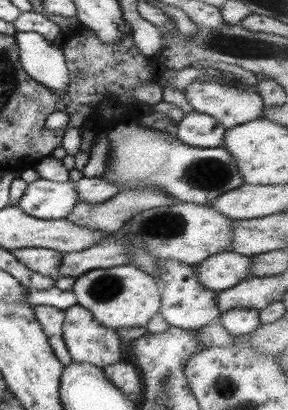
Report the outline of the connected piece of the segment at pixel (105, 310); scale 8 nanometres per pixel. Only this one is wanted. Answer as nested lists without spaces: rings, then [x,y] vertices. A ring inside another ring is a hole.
[[[131,264],[96,269],[75,279],[70,292],[73,292],[76,304],[87,309],[105,328],[116,331],[119,328],[145,327],[158,312],[160,291],[156,281]]]

